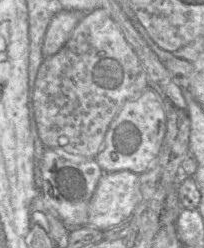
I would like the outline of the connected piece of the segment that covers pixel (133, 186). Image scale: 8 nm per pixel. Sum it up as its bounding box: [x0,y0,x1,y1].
[87,170,139,231]

